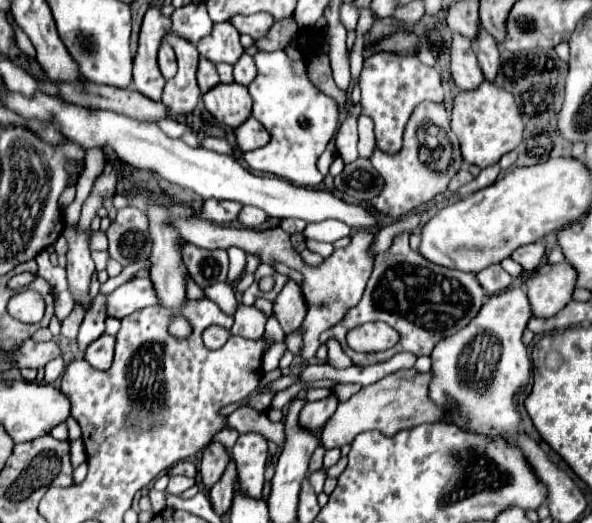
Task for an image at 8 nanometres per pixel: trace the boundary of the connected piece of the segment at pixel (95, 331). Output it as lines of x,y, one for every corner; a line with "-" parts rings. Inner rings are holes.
96,295
90,311
86,311
86,317
80,325
78,333
78,349
86,353
86,347
94,343
104,333
104,319
106,319
106,307
104,307
104,295

